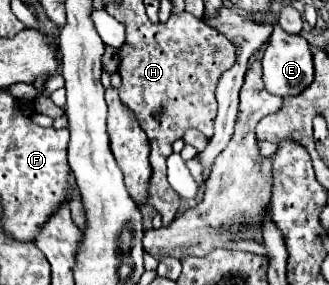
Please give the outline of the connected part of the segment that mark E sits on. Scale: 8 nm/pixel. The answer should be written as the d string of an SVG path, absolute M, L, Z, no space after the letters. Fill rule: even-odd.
M275 24L263 52L263 82L265 90L277 96L291 96L303 92L313 82L313 54L309 42L301 36L285 34L279 25Z

